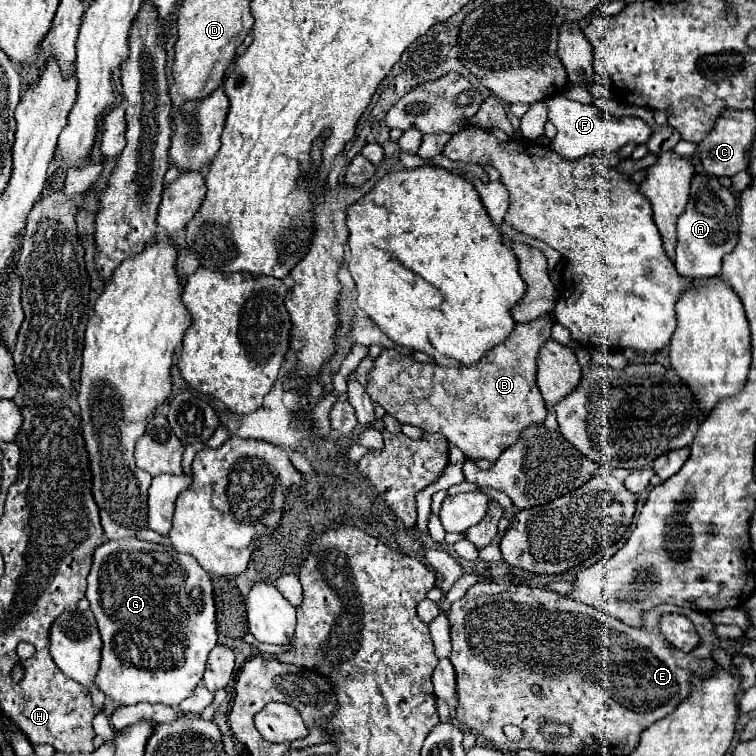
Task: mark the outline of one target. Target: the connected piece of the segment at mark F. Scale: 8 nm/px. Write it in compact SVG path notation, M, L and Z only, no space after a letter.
M565 96L547 98L547 104L549 104L549 120L557 128L557 134L551 140L551 148L565 160L577 160L597 150L617 152L629 142L645 144L651 136L651 128L641 118L635 118L635 116L607 118L595 104L579 104Z

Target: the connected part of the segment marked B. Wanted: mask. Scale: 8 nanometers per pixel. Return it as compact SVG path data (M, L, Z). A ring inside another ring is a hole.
M551 314L530 323L517 323L507 340L487 352L475 366L445 368L421 364L411 356L399 354L395 348L383 348L381 356L373 362L367 392L401 424L443 434L469 460L485 458L497 462L501 452L513 446L525 428L545 422L547 408L535 384L535 370L539 350L549 340L551 326Z

